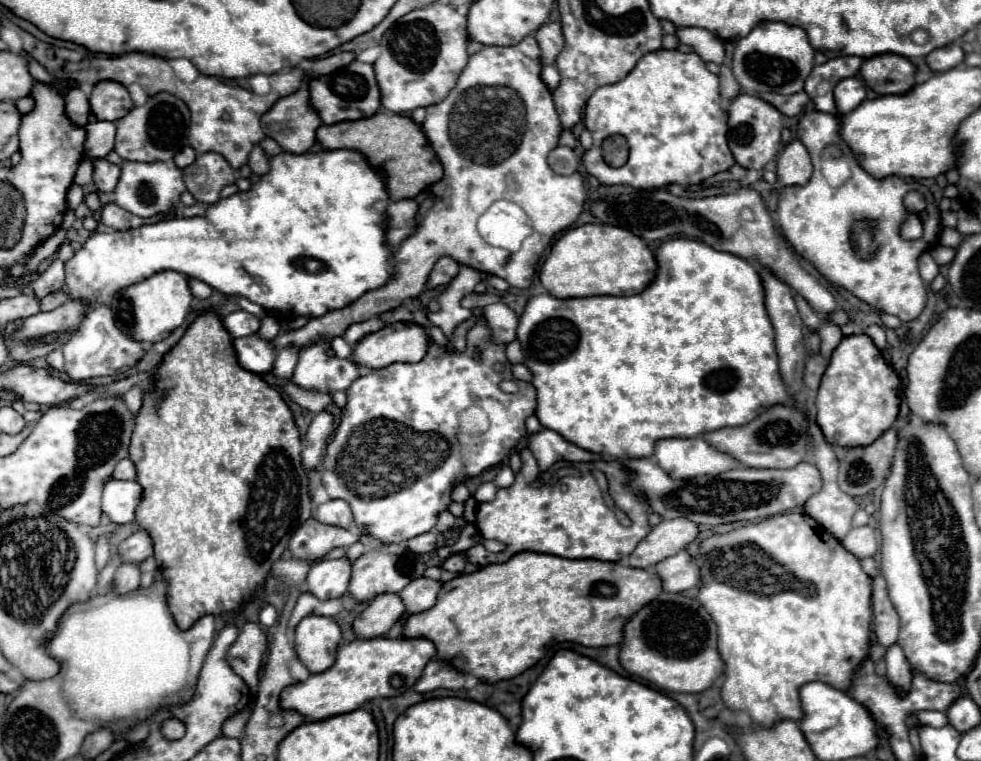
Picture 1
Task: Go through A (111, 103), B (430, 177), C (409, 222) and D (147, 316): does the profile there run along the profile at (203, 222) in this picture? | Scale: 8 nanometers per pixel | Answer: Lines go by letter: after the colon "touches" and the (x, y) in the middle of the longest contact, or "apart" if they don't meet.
A: apart
B: touches (367, 161)
C: touches (388, 226)
D: touches (149, 276)

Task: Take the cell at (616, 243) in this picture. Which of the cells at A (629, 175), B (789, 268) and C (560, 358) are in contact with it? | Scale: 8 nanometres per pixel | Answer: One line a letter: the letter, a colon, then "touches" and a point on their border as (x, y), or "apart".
A: apart
B: touches (626, 228)
C: touches (612, 295)

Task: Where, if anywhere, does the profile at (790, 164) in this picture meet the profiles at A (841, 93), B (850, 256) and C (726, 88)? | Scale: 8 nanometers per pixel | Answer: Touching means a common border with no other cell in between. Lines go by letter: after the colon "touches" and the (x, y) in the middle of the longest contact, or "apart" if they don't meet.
A: apart
B: touches (810, 161)
C: apart

